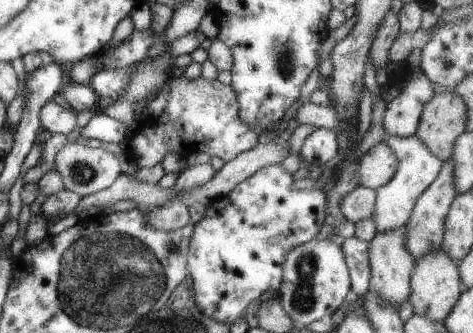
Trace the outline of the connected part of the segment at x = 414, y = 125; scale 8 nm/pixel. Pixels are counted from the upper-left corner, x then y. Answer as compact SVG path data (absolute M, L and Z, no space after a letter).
M398 64L400 71L396 79L389 79L388 84L397 80L400 92L386 104L383 126L387 134L409 137L416 134L423 107L435 95L433 84L420 69L412 71L411 66Z

